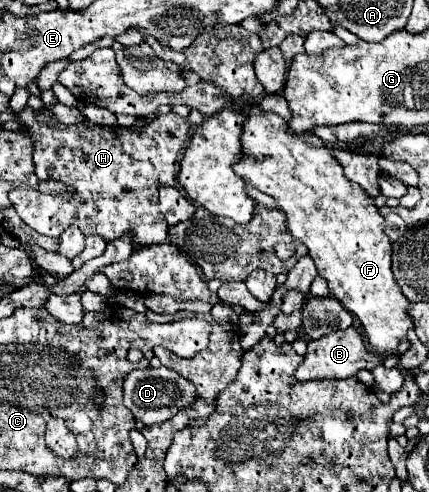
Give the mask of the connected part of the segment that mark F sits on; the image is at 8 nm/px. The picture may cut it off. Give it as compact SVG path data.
M251 105L249 113L247 113L247 117L245 117L245 121L243 121L243 151L241 151L241 153L243 153L243 157L233 165L233 171L235 171L247 185L251 185L251 187L255 187L255 189L259 189L259 191L271 195L271 197L277 201L277 207L279 207L279 209L285 213L285 217L287 217L287 229L291 231L291 235L293 235L295 239L299 239L299 241L303 241L303 243L307 245L309 255L311 255L311 259L315 261L315 265L317 265L317 269L319 269L319 275L327 279L331 293L337 297L337 301L339 301L347 311L355 313L355 317L361 321L369 345L375 347L377 353L385 355L385 363L383 363L383 365L385 365L387 369L397 367L397 363L399 363L397 345L399 345L399 341L407 335L407 331L413 329L413 321L411 321L411 317L407 315L409 301L407 301L407 297L401 295L401 289L399 289L399 285L395 283L393 273L391 273L391 241L389 241L389 237L387 237L385 231L383 231L385 221L383 221L383 217L379 215L379 209L375 207L375 199L371 199L367 193L363 193L361 185L349 181L349 179L343 175L343 167L339 165L339 161L335 161L335 157L331 157L331 151L323 145L323 141L321 141L317 135L313 135L313 133L301 133L301 135L289 133L289 127L287 127L287 121L285 121L285 119L281 119L281 117L279 117L277 113L273 113L273 111L261 111L257 105Z

